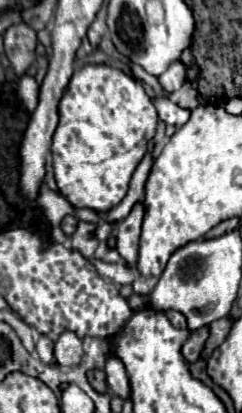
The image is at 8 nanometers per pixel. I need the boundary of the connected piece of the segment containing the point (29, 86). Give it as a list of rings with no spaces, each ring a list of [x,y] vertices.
[[[24,73],[18,80],[18,98],[22,100],[24,108],[30,113],[34,111],[38,104],[39,84],[35,78],[28,73]]]

